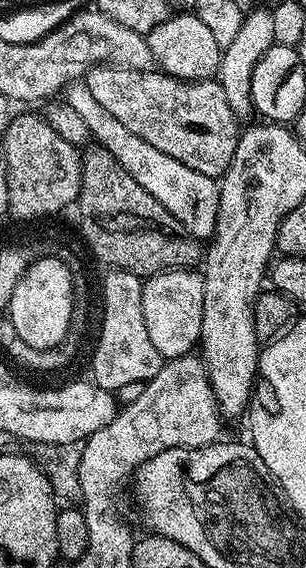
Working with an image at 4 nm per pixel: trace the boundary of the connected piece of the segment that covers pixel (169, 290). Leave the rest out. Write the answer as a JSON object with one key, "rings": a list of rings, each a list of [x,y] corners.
{"rings":[[[171,268],[169,272],[147,277],[143,286],[142,314],[146,318],[146,334],[150,334],[154,350],[158,350],[165,361],[189,355],[200,342],[203,275],[187,268]]]}

